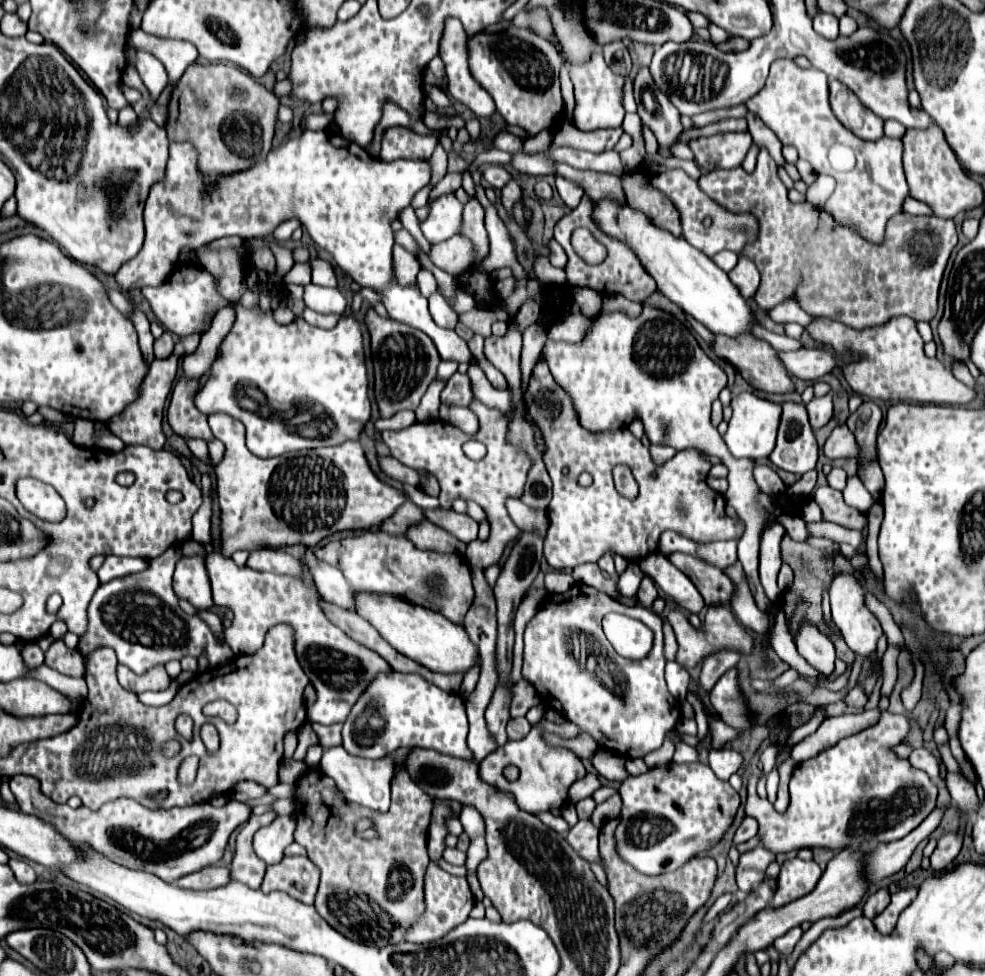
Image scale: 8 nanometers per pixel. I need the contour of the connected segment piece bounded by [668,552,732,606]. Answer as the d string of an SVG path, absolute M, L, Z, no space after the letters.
M672 552L668 554L668 560L682 570L698 588L698 592L702 594L704 602L708 606L712 604L724 604L730 600L732 594L732 580L716 566L710 566L690 554L682 554L682 552Z

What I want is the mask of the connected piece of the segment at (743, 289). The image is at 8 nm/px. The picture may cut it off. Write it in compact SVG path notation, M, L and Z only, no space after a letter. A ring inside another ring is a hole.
M740 258L740 260L738 260L736 268L728 272L728 278L732 280L732 284L738 286L740 294L742 294L746 300L754 296L758 284L760 284L760 274L758 274L758 270L756 270L754 264L752 264L750 260L746 260L746 258Z

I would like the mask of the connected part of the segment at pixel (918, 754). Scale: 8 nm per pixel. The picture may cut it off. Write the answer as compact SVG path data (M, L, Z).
M916 748L910 752L908 756L908 762L918 768L918 770L924 770L932 780L936 780L940 776L938 772L938 760L926 750L926 748Z

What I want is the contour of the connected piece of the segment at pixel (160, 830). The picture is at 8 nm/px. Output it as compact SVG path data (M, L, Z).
M24 774L10 780L10 790L24 814L32 814L52 824L56 832L74 842L90 842L96 850L106 852L106 856L110 856L110 860L116 864L158 874L168 884L176 882L184 874L218 862L224 854L230 834L252 814L248 804L240 804L232 798L220 808L212 806L210 802L202 802L186 808L150 810L132 798L116 798L96 812L84 806L72 810L70 806L58 804L44 796L40 782L34 776Z

